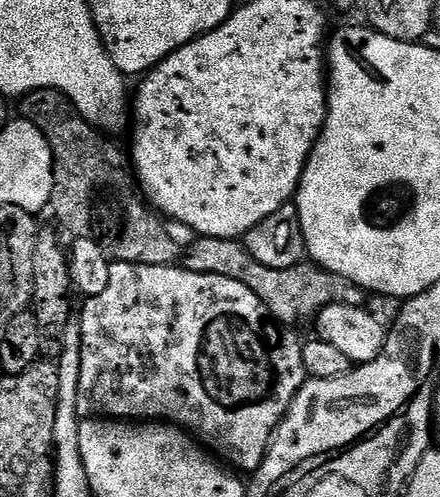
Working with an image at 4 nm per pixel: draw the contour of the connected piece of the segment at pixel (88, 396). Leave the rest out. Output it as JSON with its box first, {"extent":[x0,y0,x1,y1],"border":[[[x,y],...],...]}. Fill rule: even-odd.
{"extent":[77,262,309,474],"border":[[[112,262],[110,263],[110,283],[106,285],[106,290],[102,290],[102,294],[98,294],[97,296],[87,297],[83,303],[84,309],[81,312],[79,309],[78,312],[78,323],[81,328],[81,373],[78,374],[77,398],[78,414],[82,418],[111,418],[113,420],[127,420],[129,422],[167,422],[177,428],[184,429],[185,432],[195,437],[205,449],[211,450],[221,461],[227,462],[233,469],[241,468],[241,470],[236,470],[239,470],[241,473],[245,472],[244,474],[251,474],[260,469],[268,453],[268,445],[272,443],[272,435],[276,432],[276,427],[284,421],[284,416],[290,410],[290,406],[294,402],[298,390],[302,390],[304,381],[309,379],[309,377],[302,366],[301,337],[296,337],[292,333],[295,331],[291,327],[281,326],[277,321],[273,320],[272,315],[266,310],[262,298],[258,298],[258,294],[254,294],[254,290],[250,290],[250,286],[242,286],[242,282],[238,282],[234,278],[222,278],[218,274],[198,274],[197,272],[191,272],[185,268],[175,266],[146,266],[145,264],[117,264]]]}

